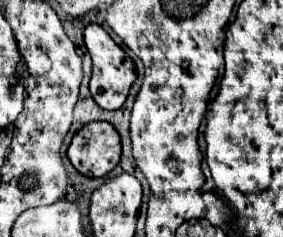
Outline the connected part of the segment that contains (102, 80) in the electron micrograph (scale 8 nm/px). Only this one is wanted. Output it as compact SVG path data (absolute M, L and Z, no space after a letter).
M89 24L85 28L85 46L87 46L87 52L93 60L93 76L91 76L91 82L89 82L89 90L91 90L93 100L103 110L119 110L125 104L129 88L137 78L135 70L125 66L125 64L133 64L133 62L129 60L125 50L121 46L117 46L115 40L99 24Z

